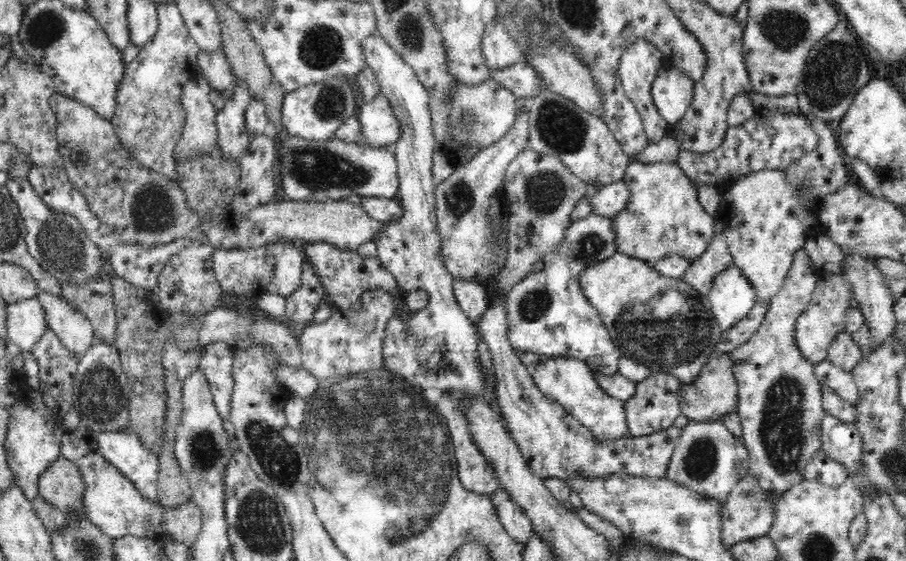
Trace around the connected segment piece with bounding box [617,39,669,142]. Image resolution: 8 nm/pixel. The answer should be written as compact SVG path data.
M638 39L624 50L620 58L617 76L621 80L621 85L626 93L626 96L635 104L640 116L643 120L649 142L658 142L666 136L668 122L662 118L657 106L654 104L651 95L651 86L656 78L658 69L665 64L661 52L646 39Z

